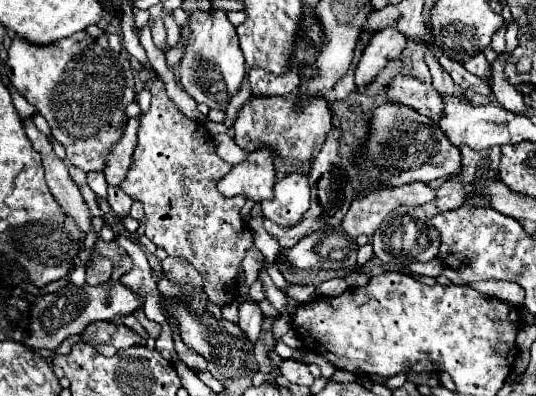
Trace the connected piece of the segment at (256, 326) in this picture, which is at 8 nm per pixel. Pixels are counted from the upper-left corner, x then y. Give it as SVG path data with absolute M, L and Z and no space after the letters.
M245 301L239 307L239 315L241 315L239 327L247 333L247 337L251 337L251 341L255 341L259 335L259 329L261 329L261 321L263 321L263 311L261 311L259 303Z

